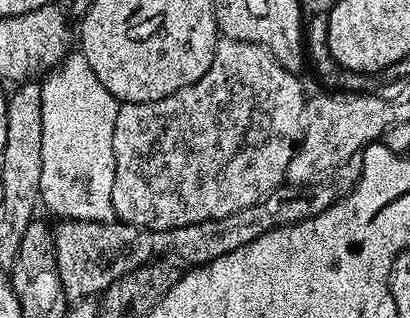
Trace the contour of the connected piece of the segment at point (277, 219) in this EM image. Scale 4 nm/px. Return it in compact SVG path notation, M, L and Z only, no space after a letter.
M355 156L340 165L332 175L311 181L308 185L283 183L259 203L251 203L251 207L243 207L243 211L235 211L235 215L178 229L141 229L138 225L127 225L120 219L61 219L53 229L59 279L65 288L66 298L89 299L104 293L112 281L127 275L127 271L135 271L135 267L166 255L182 257L189 267L205 265L216 257L227 255L259 239L259 235L267 231L294 225L327 211L327 207L336 205L338 199L351 192L360 179L361 158Z

